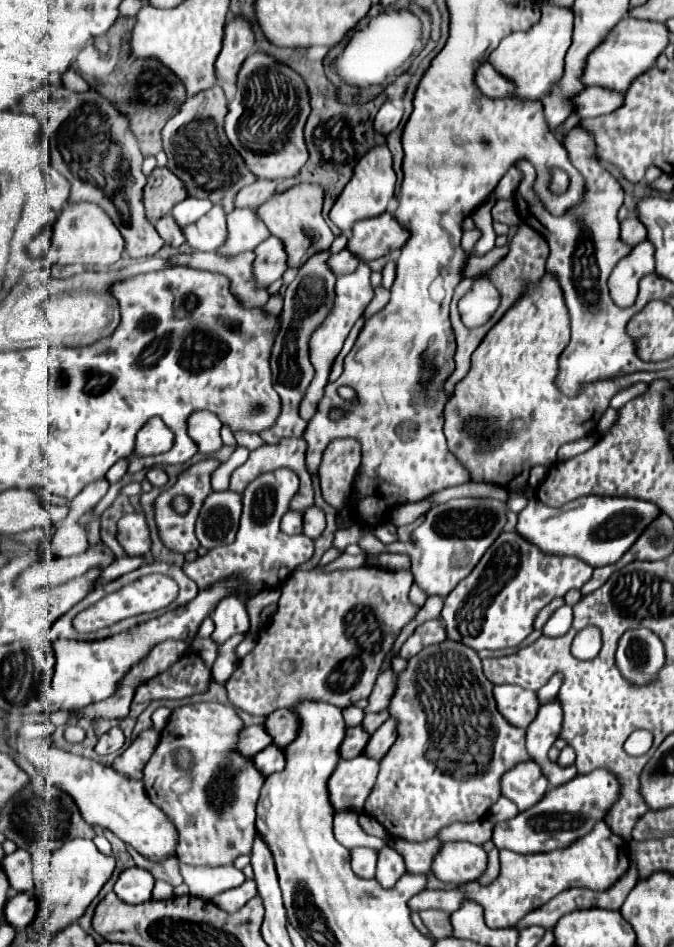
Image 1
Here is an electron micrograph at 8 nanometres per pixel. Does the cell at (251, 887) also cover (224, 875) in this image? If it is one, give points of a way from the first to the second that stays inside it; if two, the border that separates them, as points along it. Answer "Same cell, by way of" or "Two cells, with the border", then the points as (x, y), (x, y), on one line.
Two cells, with the border (211, 899), (213, 899), (213, 896), (225, 892), (225, 890), (240, 886), (246, 880)

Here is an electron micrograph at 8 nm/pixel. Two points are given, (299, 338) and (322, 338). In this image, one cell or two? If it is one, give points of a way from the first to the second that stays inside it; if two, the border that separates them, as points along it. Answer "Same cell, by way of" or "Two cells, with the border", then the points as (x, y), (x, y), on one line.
Two cells, with the border (313, 378), (315, 370), (312, 359), (310, 359), (309, 342), (313, 332), (321, 326), (329, 317), (329, 314), (332, 314), (336, 301)

